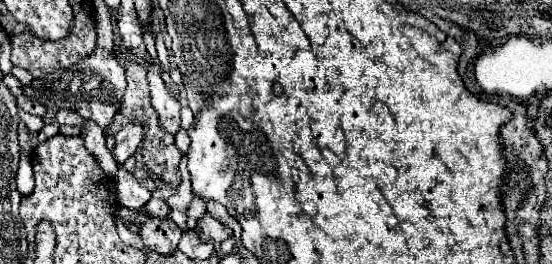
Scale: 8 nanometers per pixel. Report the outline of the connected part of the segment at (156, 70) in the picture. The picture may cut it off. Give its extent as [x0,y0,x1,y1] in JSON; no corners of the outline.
[146,62,180,134]

